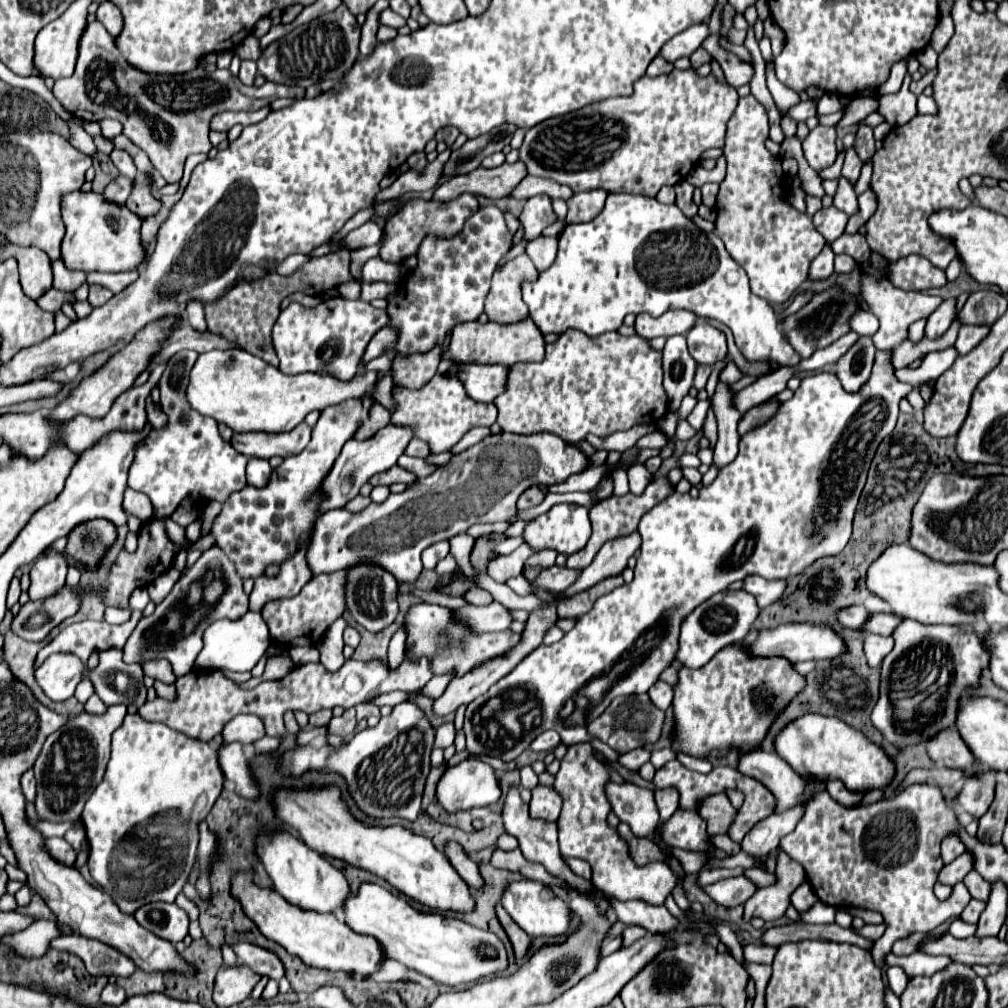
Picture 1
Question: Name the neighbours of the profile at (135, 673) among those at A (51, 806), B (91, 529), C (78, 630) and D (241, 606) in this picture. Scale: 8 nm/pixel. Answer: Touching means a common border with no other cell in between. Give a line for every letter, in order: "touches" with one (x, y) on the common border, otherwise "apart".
A: touches (118, 703)
B: apart
C: touches (110, 649)
D: touches (128, 663)

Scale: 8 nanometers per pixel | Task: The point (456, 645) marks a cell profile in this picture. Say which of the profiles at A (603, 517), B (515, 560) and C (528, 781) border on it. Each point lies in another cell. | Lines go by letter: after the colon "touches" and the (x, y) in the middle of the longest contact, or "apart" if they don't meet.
A: apart
B: apart
C: apart

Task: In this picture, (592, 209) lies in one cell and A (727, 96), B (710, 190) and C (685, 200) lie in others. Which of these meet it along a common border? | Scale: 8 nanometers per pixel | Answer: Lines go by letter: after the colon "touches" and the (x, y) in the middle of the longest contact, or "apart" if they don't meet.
A: touches (593, 189)
B: apart
C: apart

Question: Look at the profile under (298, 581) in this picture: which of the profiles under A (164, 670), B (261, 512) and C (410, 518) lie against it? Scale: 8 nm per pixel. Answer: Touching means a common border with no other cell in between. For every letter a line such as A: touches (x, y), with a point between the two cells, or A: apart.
A: apart
B: touches (297, 548)
C: touches (306, 554)

